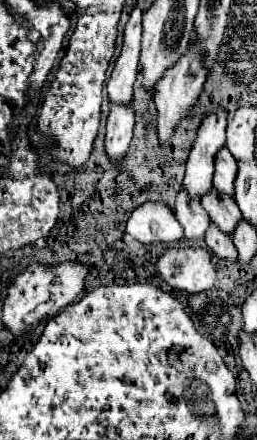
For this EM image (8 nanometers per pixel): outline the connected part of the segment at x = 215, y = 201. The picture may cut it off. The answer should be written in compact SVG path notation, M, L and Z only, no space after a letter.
M215 189L213 193L209 193L209 197L201 199L203 209L209 213L211 223L215 223L225 235L233 237L235 229L241 223L241 211L237 209L235 201L229 201L229 197L221 197Z

